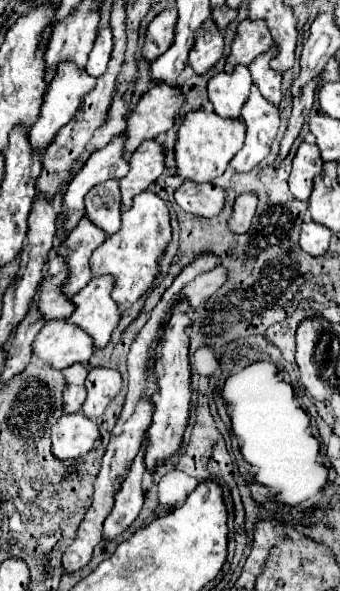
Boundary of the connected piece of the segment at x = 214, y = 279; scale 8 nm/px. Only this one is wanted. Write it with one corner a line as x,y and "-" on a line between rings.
216,266
214,270
202,272
202,274
196,276
188,286
184,286
184,290
180,292
180,298
186,296
188,302
192,302
192,308
198,308
198,306
202,306
224,282
226,282
226,268
224,268
224,266

